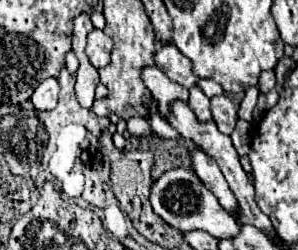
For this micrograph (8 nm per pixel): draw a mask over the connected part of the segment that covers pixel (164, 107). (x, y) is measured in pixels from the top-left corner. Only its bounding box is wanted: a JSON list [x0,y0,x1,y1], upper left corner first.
[142,66,188,114]

